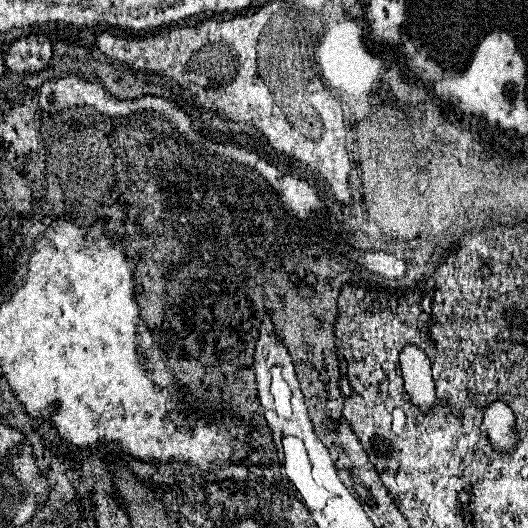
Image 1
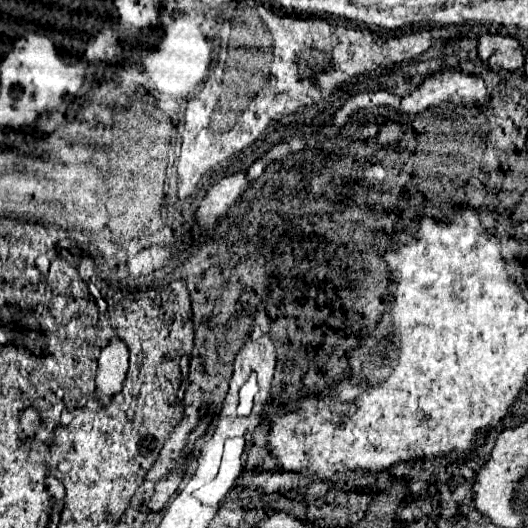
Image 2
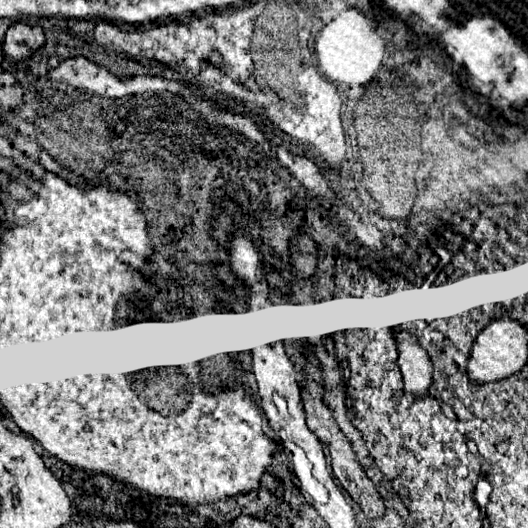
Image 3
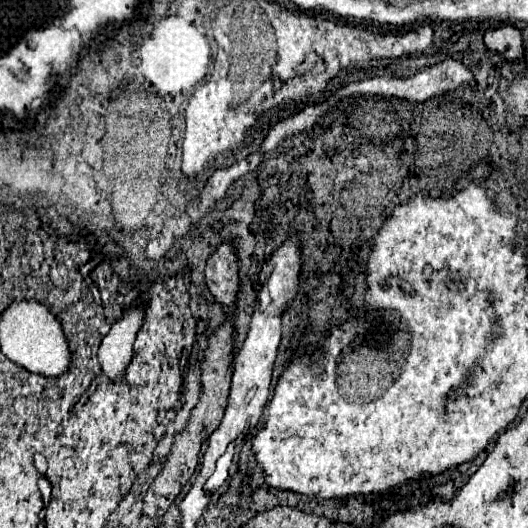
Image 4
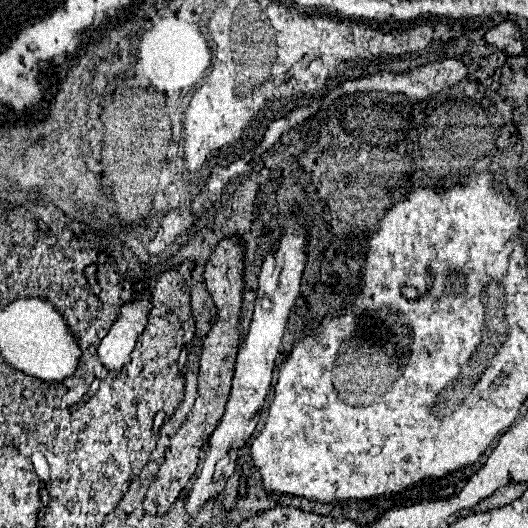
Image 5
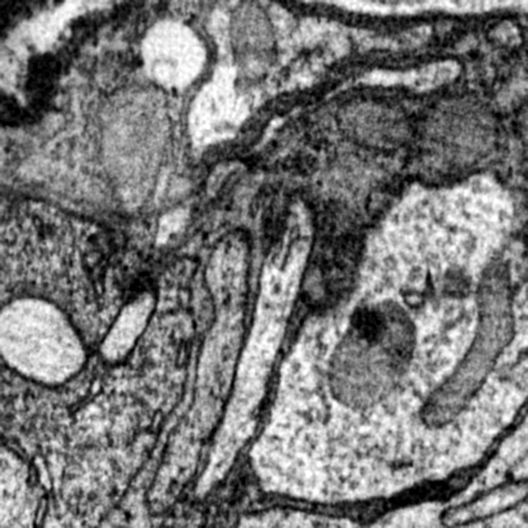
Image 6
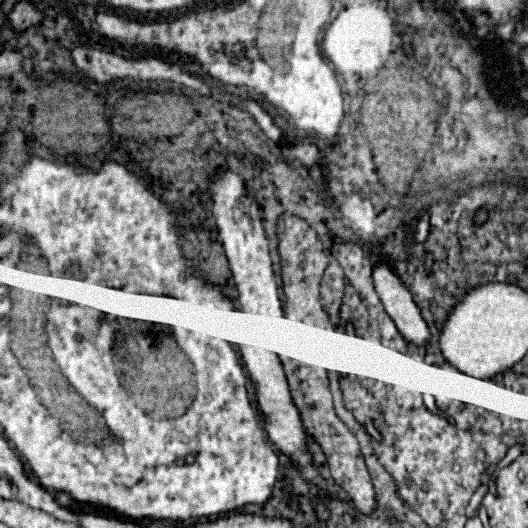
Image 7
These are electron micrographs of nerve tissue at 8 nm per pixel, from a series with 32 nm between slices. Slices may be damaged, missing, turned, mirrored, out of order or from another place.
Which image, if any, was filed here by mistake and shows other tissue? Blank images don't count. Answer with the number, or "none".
none

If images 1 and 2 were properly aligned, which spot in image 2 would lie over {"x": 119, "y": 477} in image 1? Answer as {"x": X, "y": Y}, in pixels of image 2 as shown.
{"x": 408, "y": 477}

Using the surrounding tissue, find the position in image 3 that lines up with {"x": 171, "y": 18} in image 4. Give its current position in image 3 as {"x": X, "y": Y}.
{"x": 355, "y": 11}

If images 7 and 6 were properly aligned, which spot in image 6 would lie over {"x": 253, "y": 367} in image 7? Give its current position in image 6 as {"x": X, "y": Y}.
{"x": 271, "y": 355}

